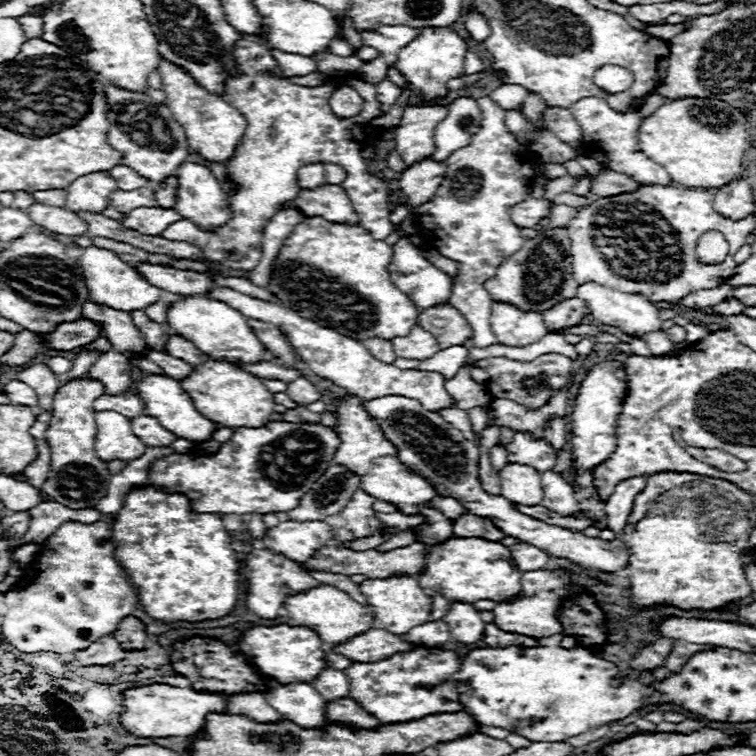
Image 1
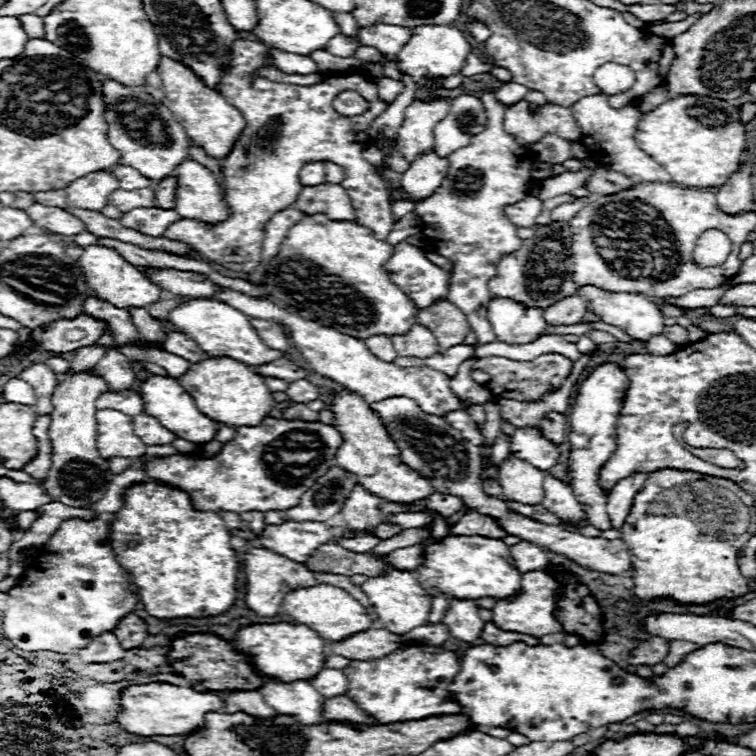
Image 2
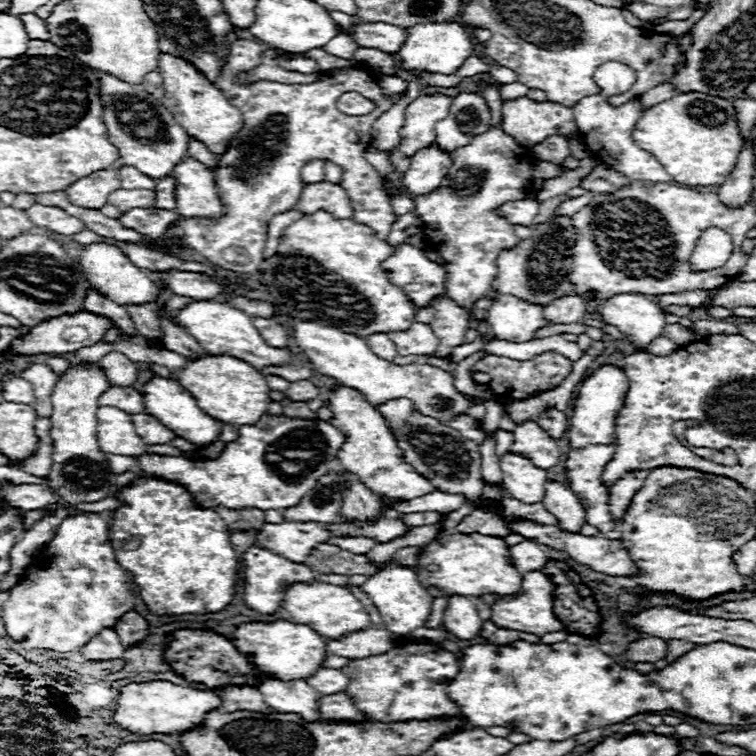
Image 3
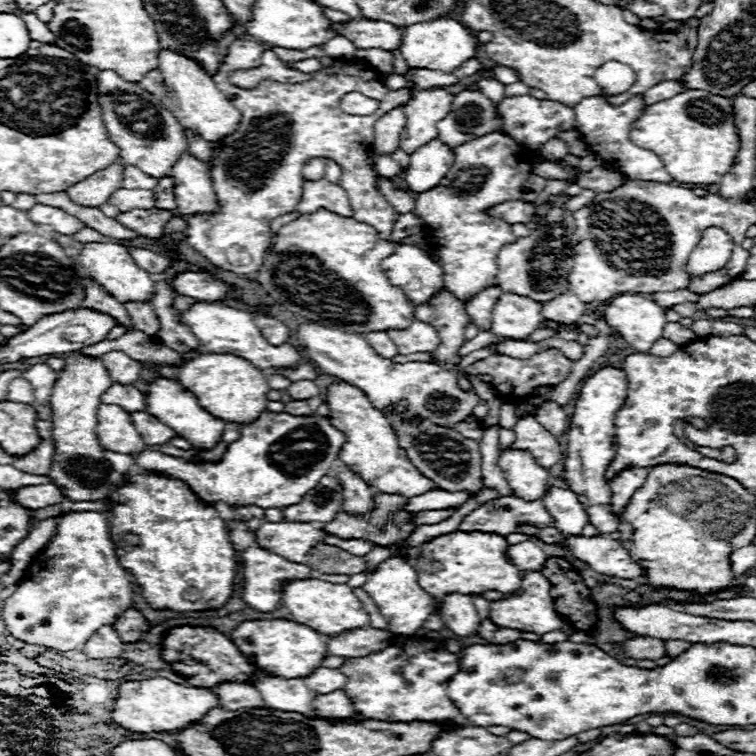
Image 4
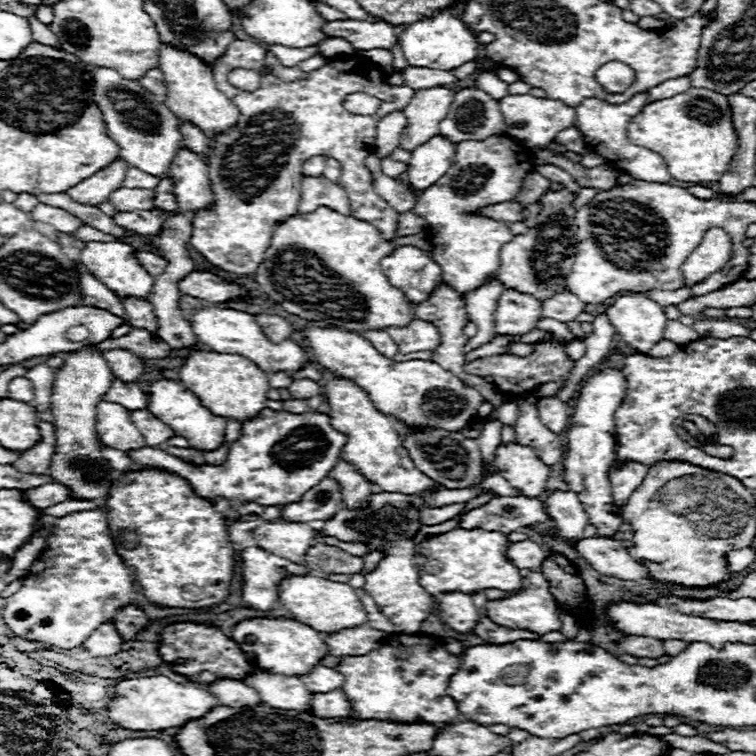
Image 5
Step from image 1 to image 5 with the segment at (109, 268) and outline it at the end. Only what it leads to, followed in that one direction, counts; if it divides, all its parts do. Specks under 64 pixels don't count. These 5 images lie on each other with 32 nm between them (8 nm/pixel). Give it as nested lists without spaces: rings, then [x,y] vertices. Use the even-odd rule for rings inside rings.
[[[88,242],[82,248],[80,262],[90,274],[98,276],[98,280],[102,280],[108,288],[112,288],[112,292],[120,298],[122,296],[146,296],[148,298],[150,288],[154,284],[154,278],[140,266],[136,258],[136,250],[124,242]]]

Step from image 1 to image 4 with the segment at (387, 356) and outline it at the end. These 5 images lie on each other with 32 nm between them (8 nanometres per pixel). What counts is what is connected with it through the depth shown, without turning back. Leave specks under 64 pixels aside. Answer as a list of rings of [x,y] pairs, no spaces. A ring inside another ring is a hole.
[[[368,332],[368,334],[364,334],[364,336],[366,336],[366,340],[370,342],[370,346],[374,346],[374,350],[376,350],[380,356],[390,356],[390,358],[394,358],[394,356],[398,354],[396,344],[388,338],[386,332]]]

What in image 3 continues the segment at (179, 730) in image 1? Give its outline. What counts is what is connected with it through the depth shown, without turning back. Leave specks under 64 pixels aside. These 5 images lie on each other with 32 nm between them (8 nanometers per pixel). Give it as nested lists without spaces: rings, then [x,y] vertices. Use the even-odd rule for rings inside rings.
[[[152,680],[152,682],[132,682],[120,688],[118,708],[114,712],[114,722],[134,734],[174,734],[184,732],[186,728],[194,728],[204,720],[204,714],[212,708],[220,708],[220,698],[214,694],[210,698],[210,690],[196,690],[172,684],[168,680]]]

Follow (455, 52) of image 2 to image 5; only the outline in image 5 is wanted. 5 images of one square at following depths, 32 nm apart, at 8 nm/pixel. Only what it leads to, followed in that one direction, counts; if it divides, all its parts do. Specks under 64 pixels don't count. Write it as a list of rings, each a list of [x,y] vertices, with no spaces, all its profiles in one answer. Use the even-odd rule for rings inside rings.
[[[448,8],[428,20],[418,20],[410,24],[400,34],[400,46],[410,66],[426,66],[426,68],[440,68],[440,70],[458,68],[460,64],[476,60],[478,56],[478,42],[474,32],[468,30],[468,26],[460,18],[456,18]]]

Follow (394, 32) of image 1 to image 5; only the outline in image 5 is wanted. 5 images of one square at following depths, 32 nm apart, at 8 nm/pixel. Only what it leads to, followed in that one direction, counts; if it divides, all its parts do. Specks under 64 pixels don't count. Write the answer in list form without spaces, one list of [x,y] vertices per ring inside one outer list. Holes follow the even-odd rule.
[[[332,20],[322,26],[322,32],[330,38],[343,38],[356,50],[386,48],[390,50],[396,44],[396,34],[392,24],[386,22],[362,22],[362,20]]]

